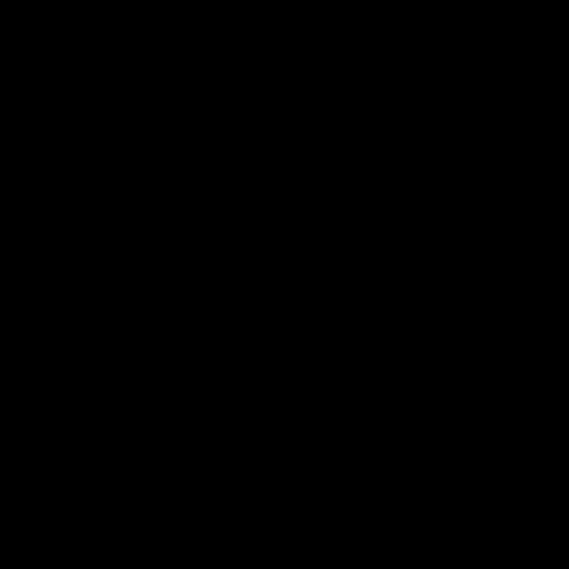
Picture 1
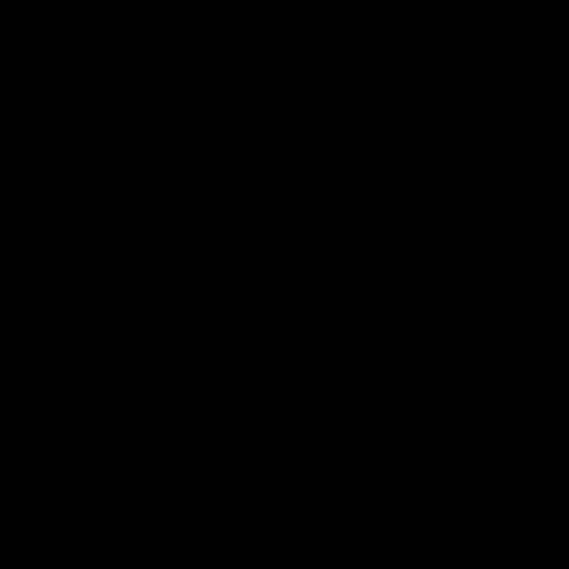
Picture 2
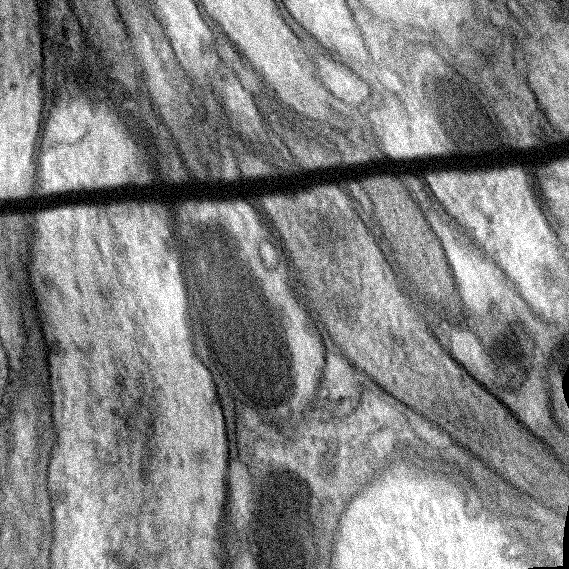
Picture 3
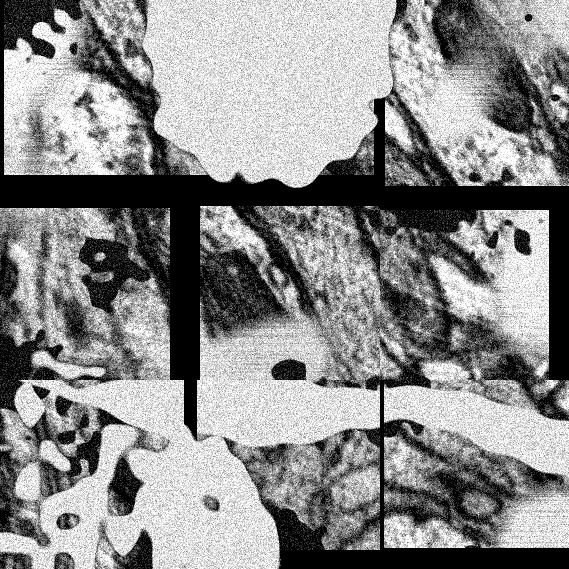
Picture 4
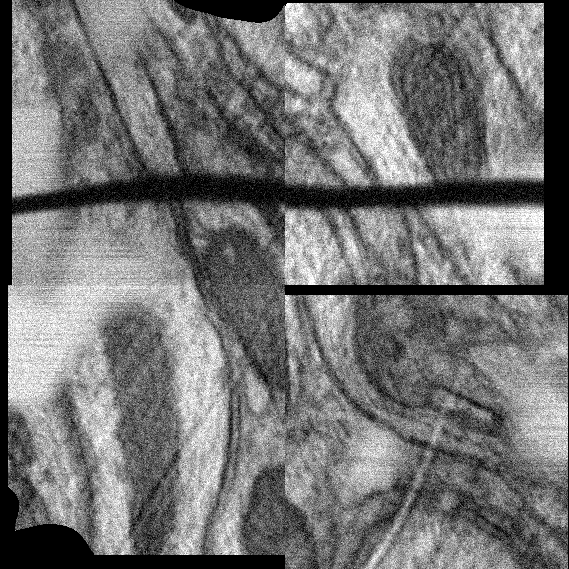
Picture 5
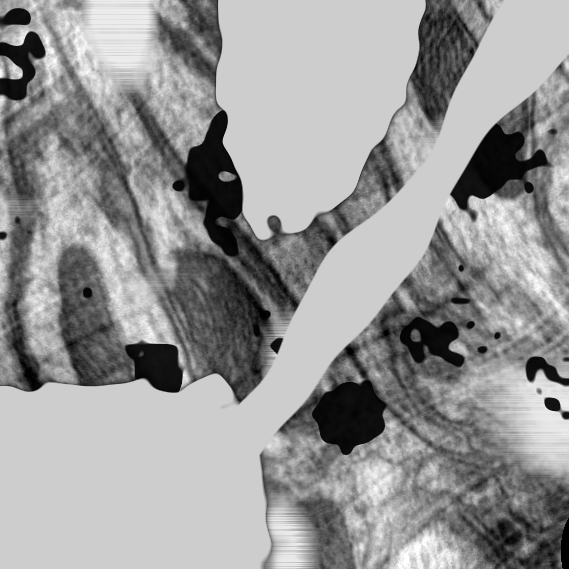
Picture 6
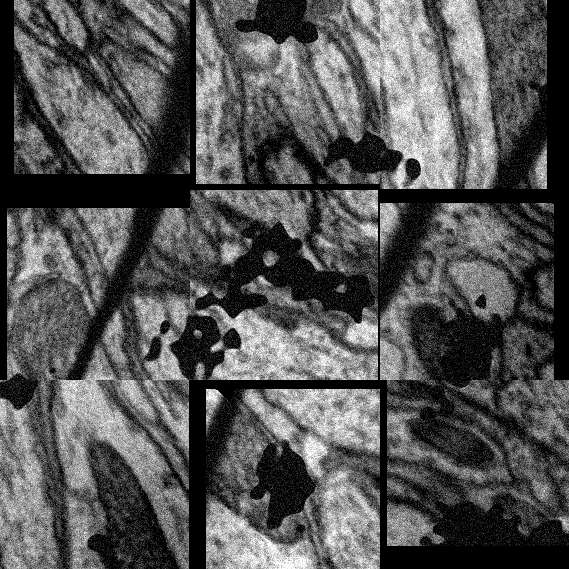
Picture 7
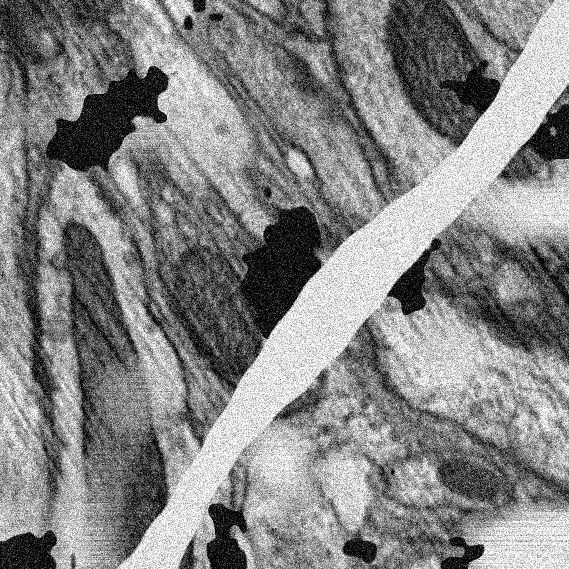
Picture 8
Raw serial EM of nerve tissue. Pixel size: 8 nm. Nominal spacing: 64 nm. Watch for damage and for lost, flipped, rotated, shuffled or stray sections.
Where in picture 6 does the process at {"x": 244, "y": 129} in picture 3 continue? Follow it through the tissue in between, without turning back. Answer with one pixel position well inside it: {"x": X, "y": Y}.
{"x": 166, "y": 2}

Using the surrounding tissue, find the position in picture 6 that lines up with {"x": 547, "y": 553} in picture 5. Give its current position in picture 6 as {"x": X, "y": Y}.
{"x": 529, "y": 551}

